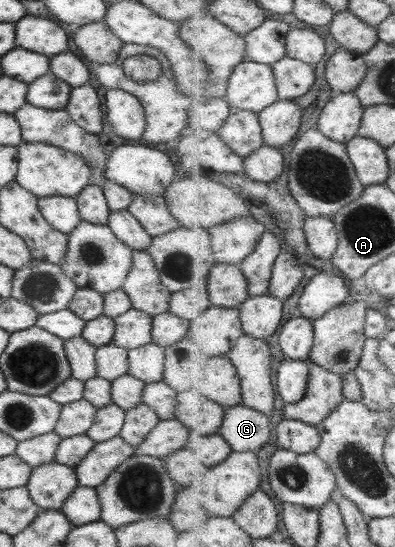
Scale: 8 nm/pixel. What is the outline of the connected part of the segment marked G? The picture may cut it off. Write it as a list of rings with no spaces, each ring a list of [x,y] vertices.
[[[242,403],[226,410],[226,416],[218,431],[238,452],[261,449],[269,437],[269,415]]]

